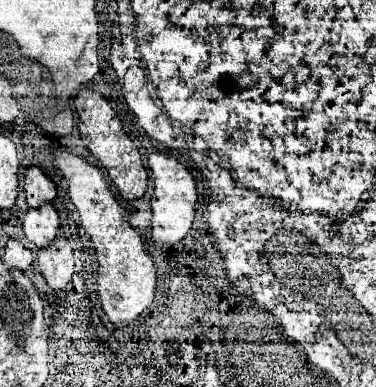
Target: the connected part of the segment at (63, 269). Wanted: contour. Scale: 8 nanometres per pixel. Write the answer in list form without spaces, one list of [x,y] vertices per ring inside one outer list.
[[[62,233],[48,247],[38,249],[38,269],[52,289],[68,287],[74,273],[74,253]]]

